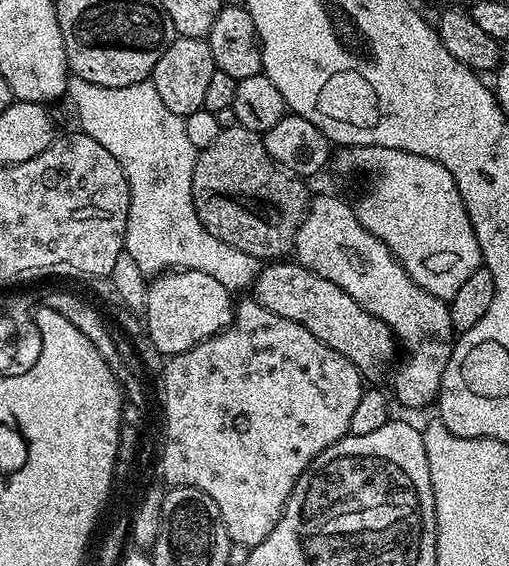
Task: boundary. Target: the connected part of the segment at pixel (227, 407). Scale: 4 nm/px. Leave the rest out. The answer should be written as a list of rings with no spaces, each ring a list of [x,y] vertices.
[[[254,299],[248,301],[237,300],[234,305],[232,322],[228,324],[220,333],[215,333],[212,337],[207,337],[202,343],[190,347],[190,351],[185,353],[173,353],[167,358],[164,365],[164,454],[160,457],[160,469],[164,472],[164,477],[172,487],[185,485],[191,489],[202,491],[218,503],[218,511],[222,515],[222,523],[226,527],[228,537],[233,546],[251,547],[262,543],[270,531],[278,523],[278,519],[284,514],[286,503],[298,483],[298,479],[310,467],[310,463],[326,447],[338,443],[343,437],[349,436],[350,418],[358,408],[358,399],[362,399],[366,388],[365,378],[350,359],[338,355],[322,339],[314,339],[306,327],[294,323],[294,319],[284,319],[274,311],[268,311]]]

